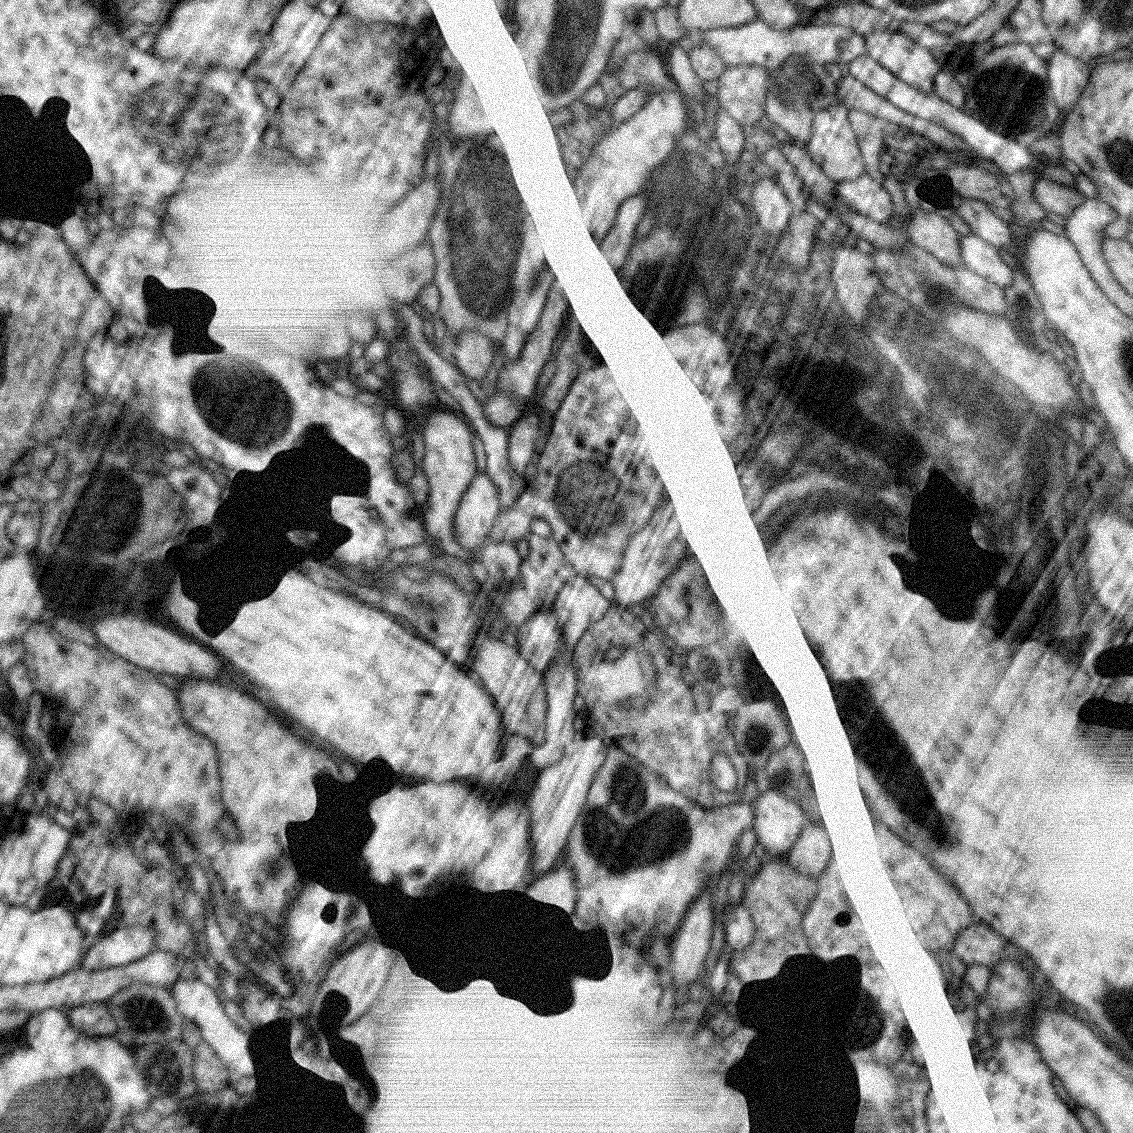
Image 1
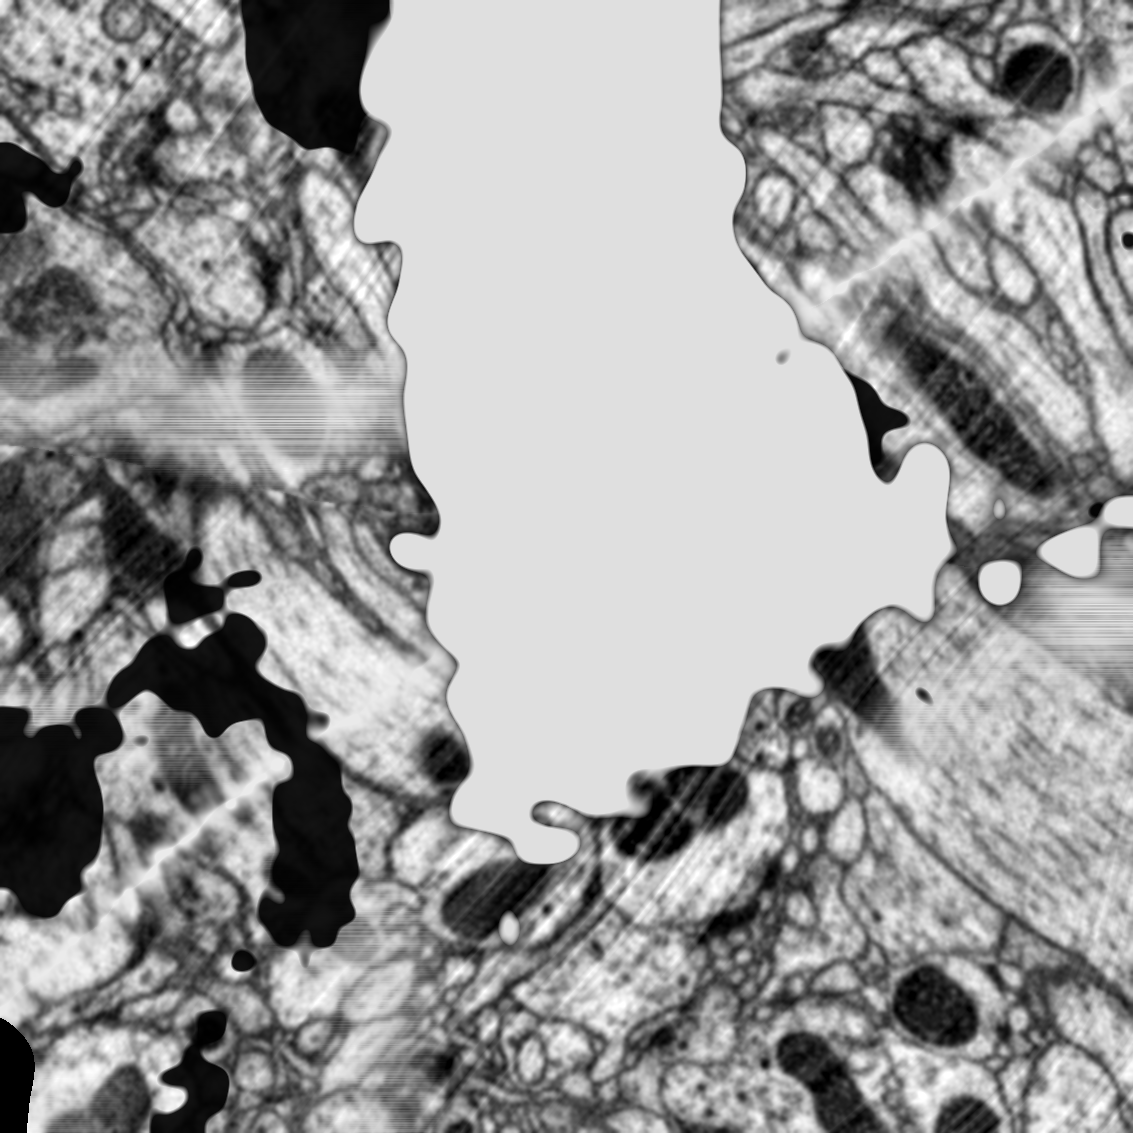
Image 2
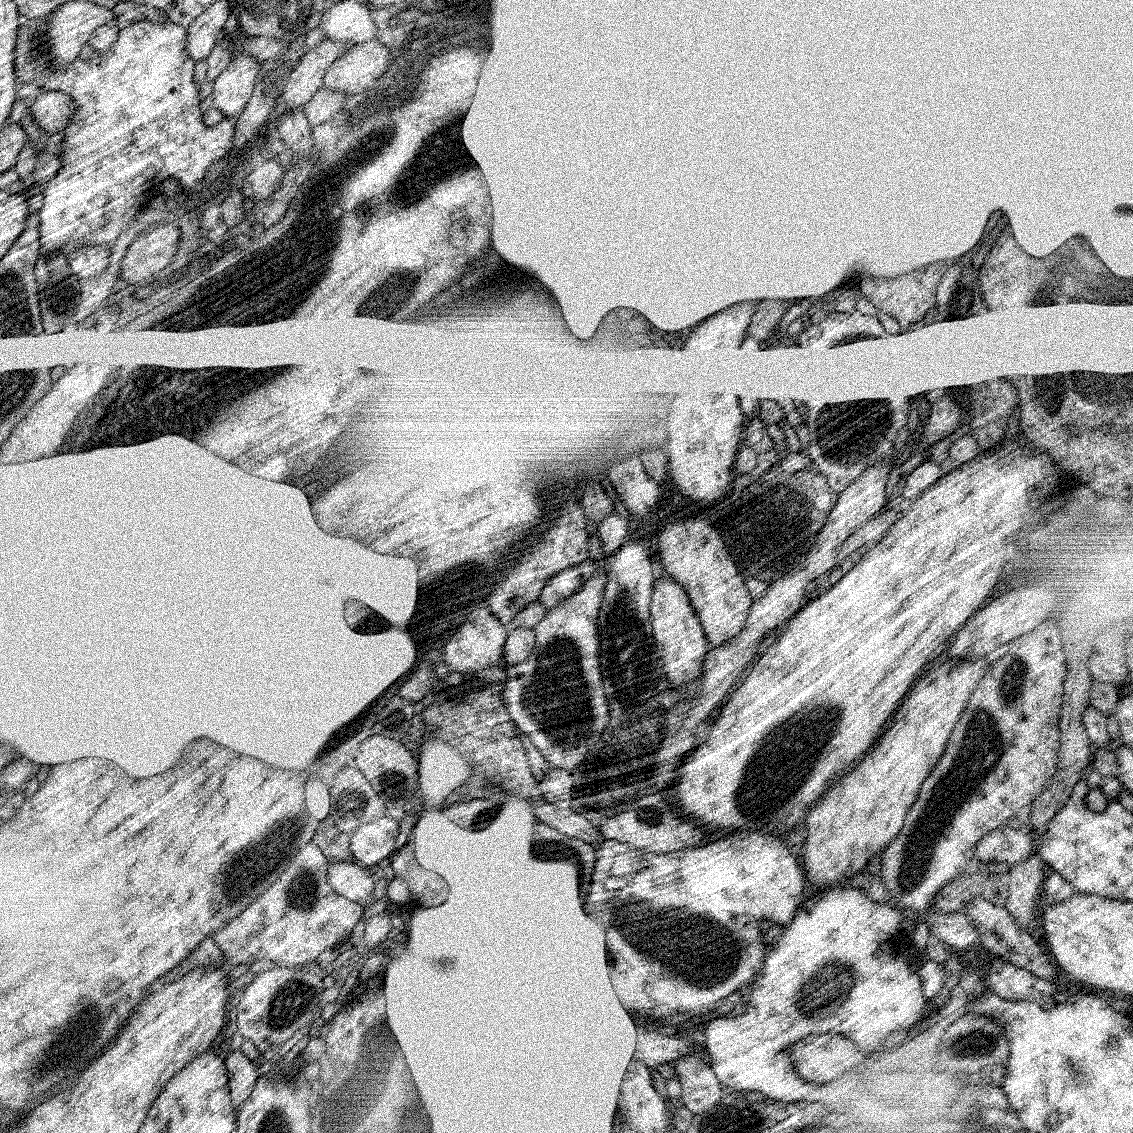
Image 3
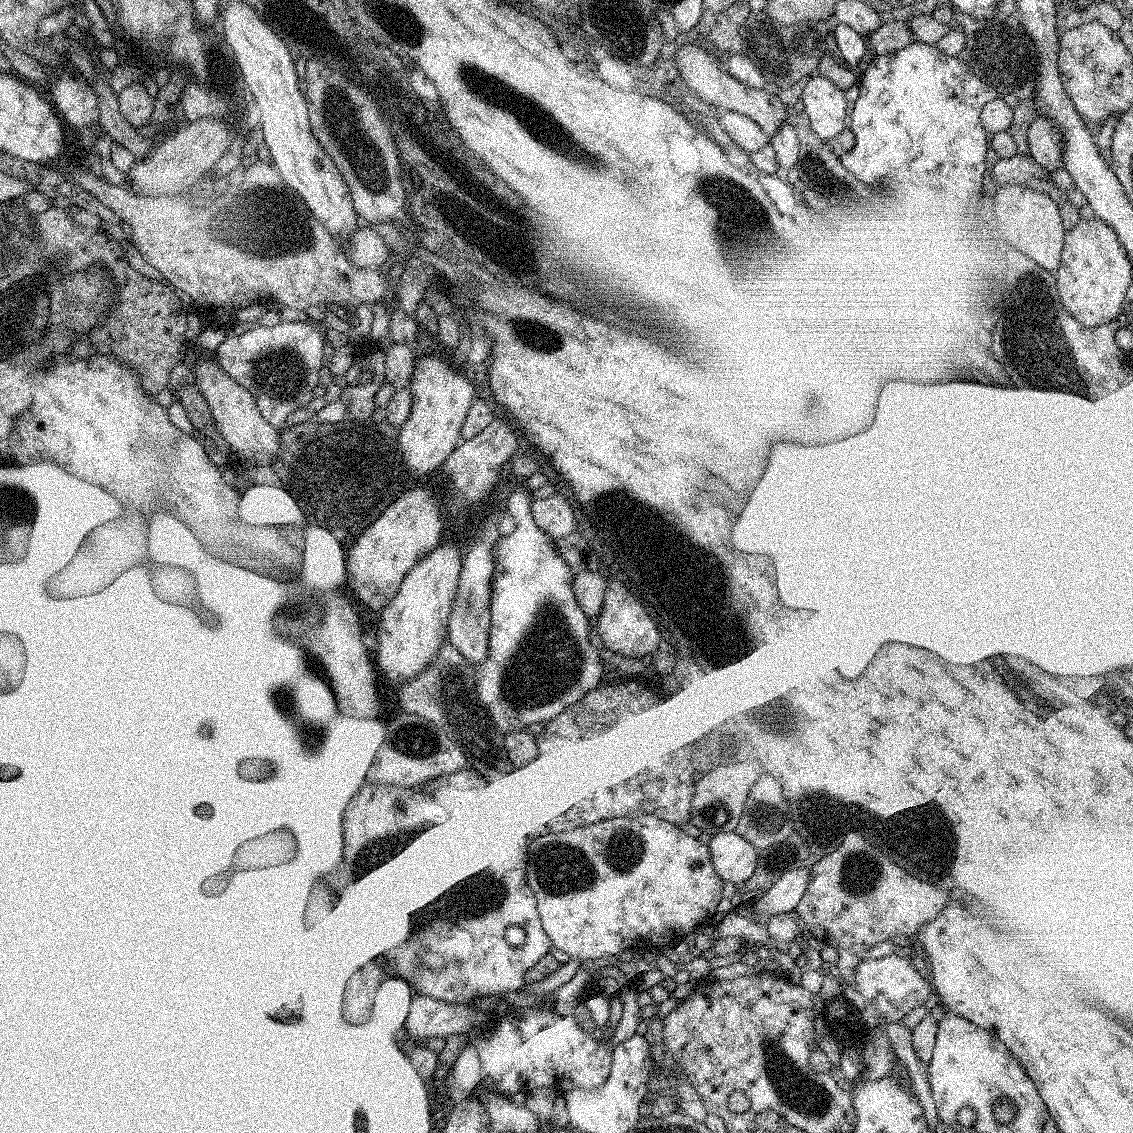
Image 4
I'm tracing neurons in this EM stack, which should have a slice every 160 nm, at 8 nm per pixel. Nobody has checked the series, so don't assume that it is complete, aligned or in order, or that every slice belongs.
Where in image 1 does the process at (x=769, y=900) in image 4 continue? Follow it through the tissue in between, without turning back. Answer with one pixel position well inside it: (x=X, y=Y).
(x=812, y=853)

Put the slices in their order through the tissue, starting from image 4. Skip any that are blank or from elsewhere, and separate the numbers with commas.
4, 3, 2, 1

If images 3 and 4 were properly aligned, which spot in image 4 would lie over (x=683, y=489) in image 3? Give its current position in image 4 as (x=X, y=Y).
(x=455, y=432)

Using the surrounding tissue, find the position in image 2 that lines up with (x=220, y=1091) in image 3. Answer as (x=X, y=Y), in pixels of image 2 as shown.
(x=1034, y=1086)

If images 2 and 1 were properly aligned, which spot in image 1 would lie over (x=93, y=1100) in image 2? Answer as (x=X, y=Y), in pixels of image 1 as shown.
(x=61, y=1086)

